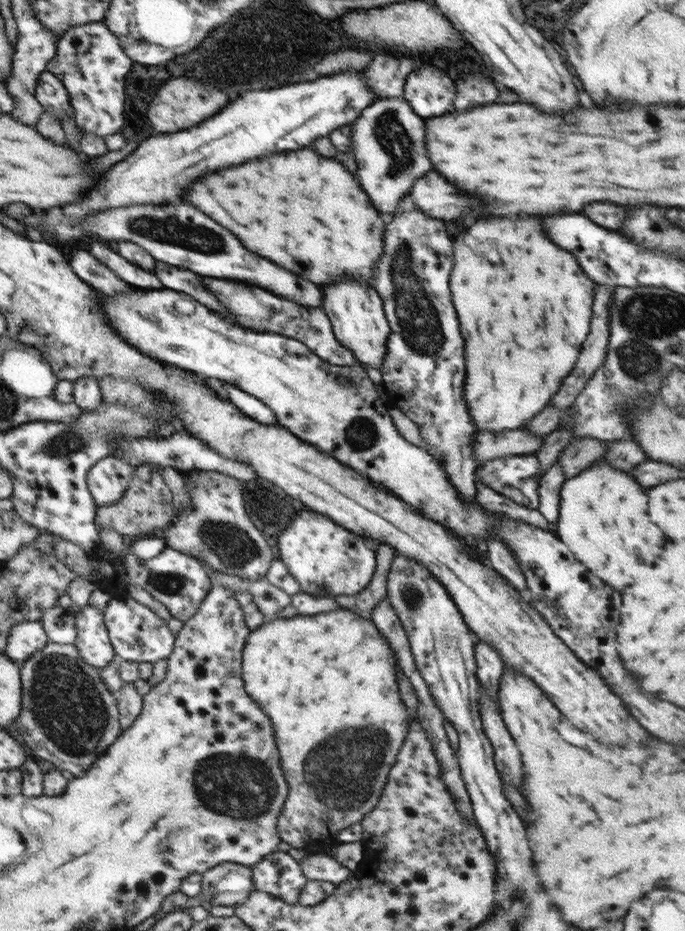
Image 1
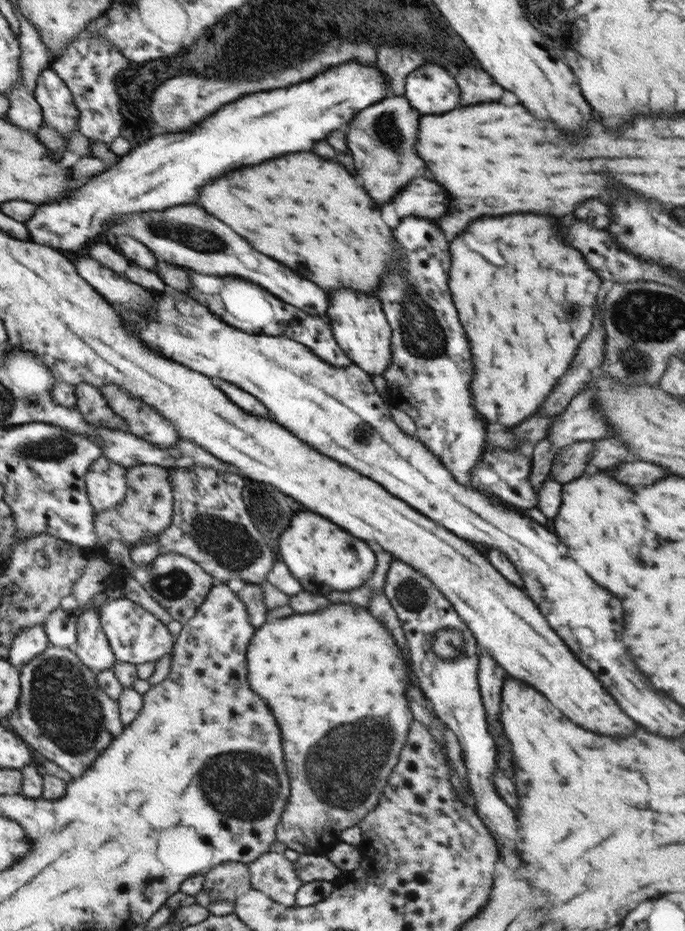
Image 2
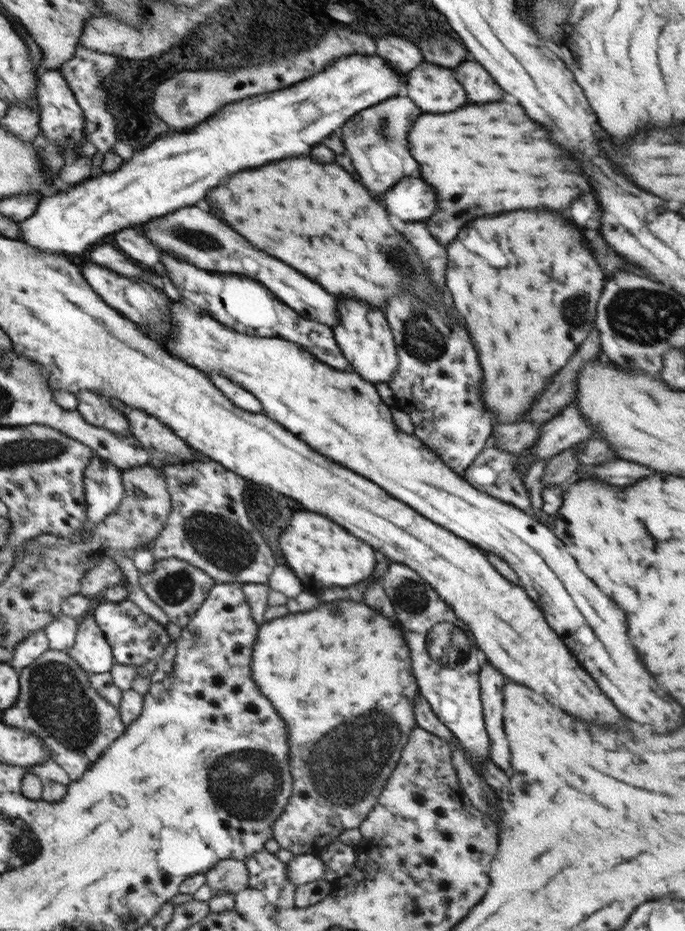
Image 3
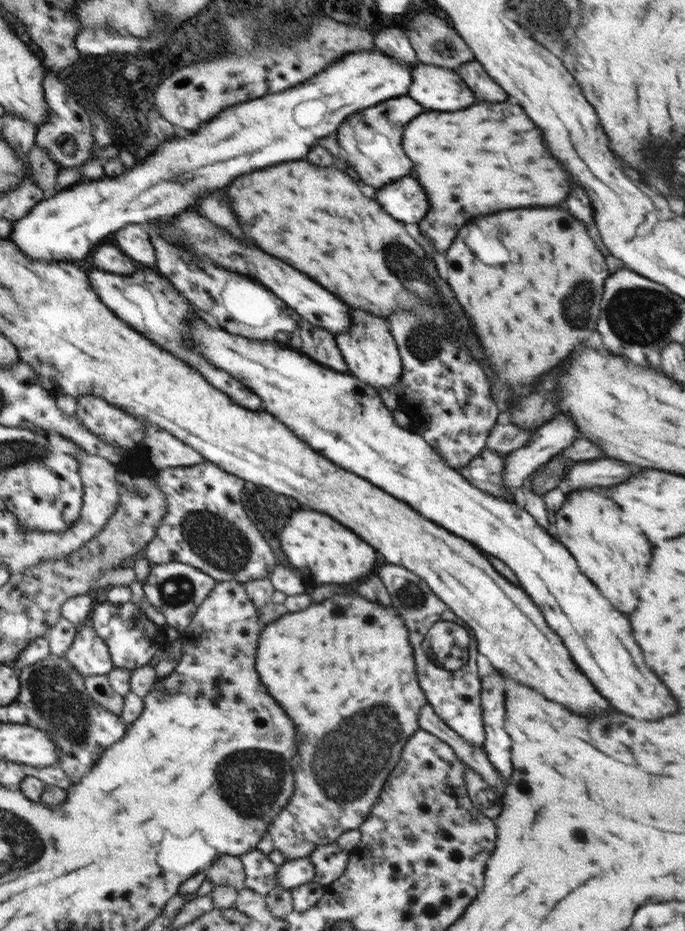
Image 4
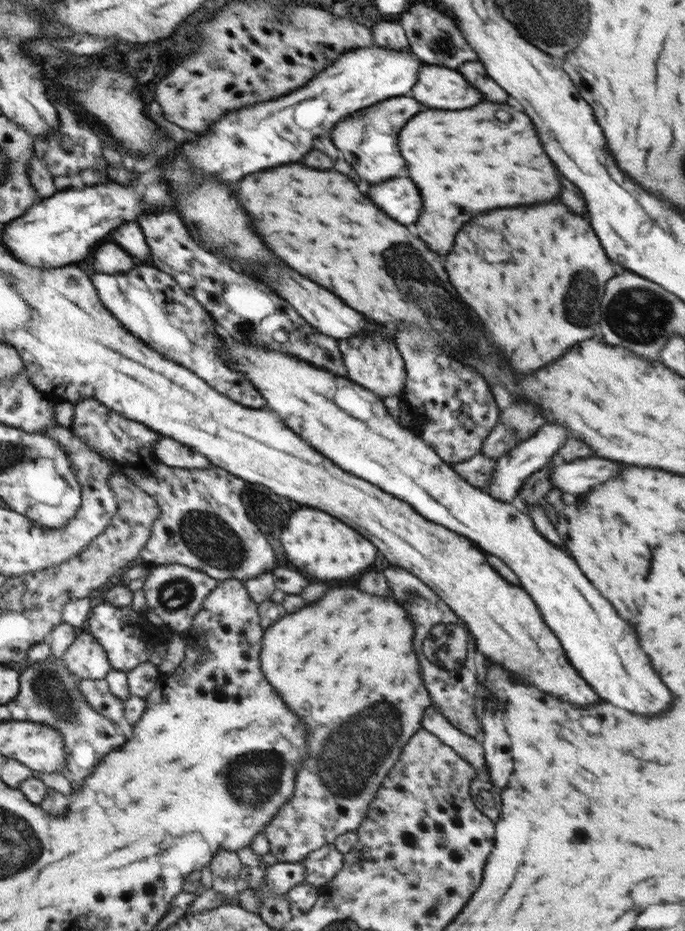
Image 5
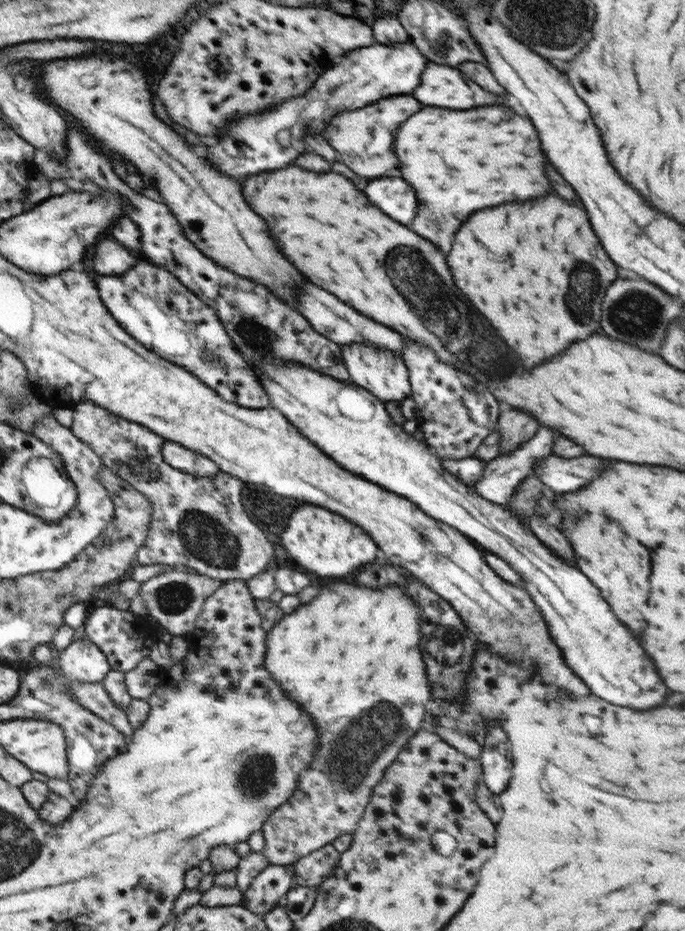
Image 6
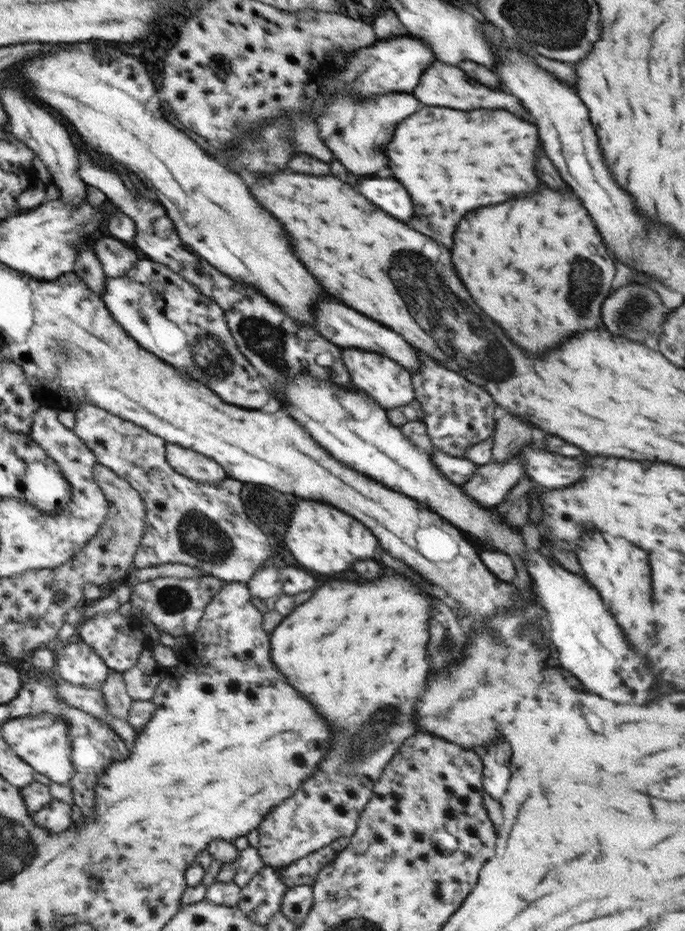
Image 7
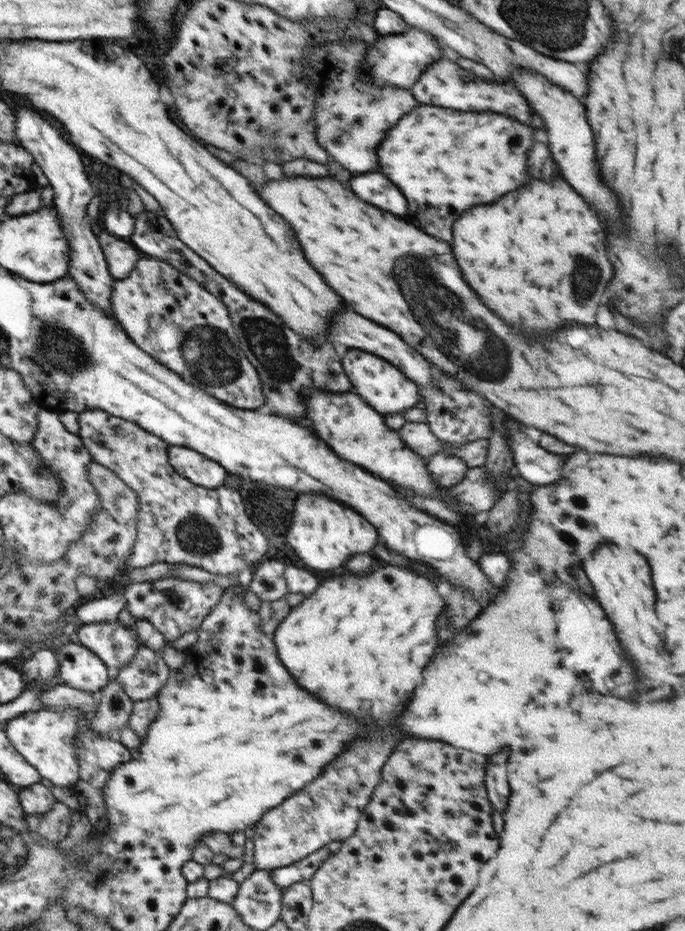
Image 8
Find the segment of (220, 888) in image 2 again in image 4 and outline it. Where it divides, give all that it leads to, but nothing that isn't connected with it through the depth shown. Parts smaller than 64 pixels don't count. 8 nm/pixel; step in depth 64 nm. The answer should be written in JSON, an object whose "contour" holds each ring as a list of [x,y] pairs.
{"contour":[[[226,854],[208,871],[209,878],[214,886],[233,886],[238,891],[247,884],[247,870],[243,858]]]}

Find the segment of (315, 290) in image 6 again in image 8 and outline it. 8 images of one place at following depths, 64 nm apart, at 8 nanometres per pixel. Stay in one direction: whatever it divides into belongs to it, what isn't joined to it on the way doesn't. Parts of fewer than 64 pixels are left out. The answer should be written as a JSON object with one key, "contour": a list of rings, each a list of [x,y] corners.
{"contour":[[[342,310],[342,312],[338,312],[338,314],[334,316],[332,330],[330,330],[330,340],[336,342],[336,344],[344,344],[344,346],[348,346],[348,348],[360,348],[360,350],[368,351],[370,354],[378,355],[386,359],[386,361],[390,361],[392,365],[402,370],[402,373],[417,383],[419,387],[434,387],[432,386],[434,372],[429,366],[430,362],[423,354],[414,350],[414,347],[407,343],[396,331],[390,330],[380,325],[380,323],[370,322],[368,318],[356,314],[356,312]]]}

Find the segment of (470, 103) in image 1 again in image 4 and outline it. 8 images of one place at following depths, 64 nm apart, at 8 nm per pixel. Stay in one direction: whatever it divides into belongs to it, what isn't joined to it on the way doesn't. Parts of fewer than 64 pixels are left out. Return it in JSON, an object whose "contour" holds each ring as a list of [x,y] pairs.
{"contour":[[[466,62],[458,68],[458,74],[462,74],[462,80],[474,93],[474,98],[482,102],[504,102],[506,92],[484,72],[480,62]]]}

